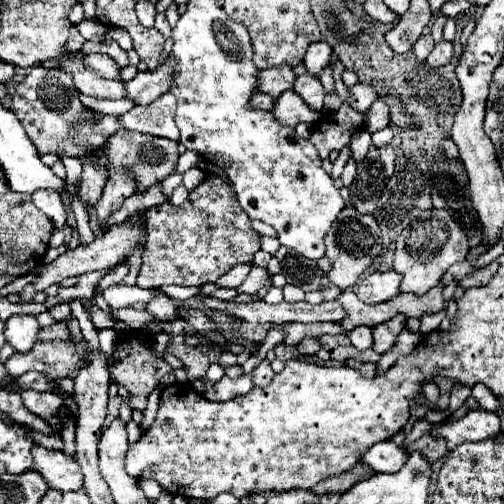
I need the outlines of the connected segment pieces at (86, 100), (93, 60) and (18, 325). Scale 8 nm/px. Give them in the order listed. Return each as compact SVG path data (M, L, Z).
M83 94L78 95L79 100L88 108L94 109L105 115L122 115L135 106L133 101L128 99L109 100L97 99Z
M96 53L96 55L86 55L84 59L92 69L96 69L102 77L106 79L120 79L120 67L114 65L114 61L108 55Z
M14 315L6 321L6 341L20 353L28 353L32 345L38 341L38 321L34 315Z

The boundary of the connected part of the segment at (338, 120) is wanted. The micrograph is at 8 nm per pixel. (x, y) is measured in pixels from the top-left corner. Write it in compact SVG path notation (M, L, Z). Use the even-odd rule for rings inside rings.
M342 103L340 109L334 115L332 125L318 125L312 131L310 141L316 145L320 159L326 159L330 151L340 151L350 145L350 137L354 131L362 129L366 121L366 115L356 111L350 103Z

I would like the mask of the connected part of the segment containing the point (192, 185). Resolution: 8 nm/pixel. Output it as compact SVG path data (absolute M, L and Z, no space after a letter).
M194 167L183 174L183 185L193 191L204 179L204 172L198 167Z

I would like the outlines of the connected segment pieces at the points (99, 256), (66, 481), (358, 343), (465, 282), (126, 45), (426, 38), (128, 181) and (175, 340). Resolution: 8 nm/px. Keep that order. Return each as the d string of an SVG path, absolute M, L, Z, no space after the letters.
M142 215L138 219L138 223L134 227L130 227L128 223L124 225L114 225L112 229L108 229L104 233L104 237L100 239L94 239L90 245L78 245L76 249L68 249L66 253L62 253L56 261L52 261L50 265L46 265L44 273L36 277L36 291L44 291L48 289L50 285L54 283L60 283L64 281L66 277L78 277L78 275L84 275L88 271L98 271L98 269L110 269L114 265L118 265L118 261L124 257L124 255L130 255L132 249L138 245L138 239L140 235L144 233L144 227L142 227Z
M34 445L34 471L38 471L50 485L58 491L78 491L84 487L82 471L72 457L66 457L62 451L48 451L40 445Z
M358 327L358 329L352 329L352 331L348 333L348 337L350 337L352 345L354 345L356 349L360 349L360 351L372 347L372 329L370 329L370 327Z
M492 261L488 267L484 267L484 269L480 269L480 271L474 271L472 275L468 275L468 277L464 277L462 281L460 281L460 287L464 287L464 289L468 289L468 287L484 287L492 277L494 277L494 273L498 271L498 261Z
M108 27L108 35L124 49L124 51L130 51L132 49L132 39L128 37L128 33L124 33L124 29L118 29L118 27Z
M422 35L416 43L414 43L414 47L412 47L412 51L414 51L414 55L418 57L418 61L426 61L426 57L430 55L430 51L434 49L434 39L432 39L432 35Z
M114 171L108 177L108 183L104 187L104 193L100 197L100 201L96 203L96 211L98 217L102 221L102 227L106 229L106 219L124 203L126 197L130 197L136 191L136 181L134 177L130 177L130 173L122 173L122 171Z
M182 335L172 337L172 341L170 341L170 345L168 345L168 351L170 351L172 355L176 355L176 357L184 363L188 381L194 383L194 381L206 377L206 371L208 371L208 367L210 367L210 361L208 361L208 357L206 357L198 347L188 347L188 345L184 343L184 339L186 339L186 337L182 337Z

